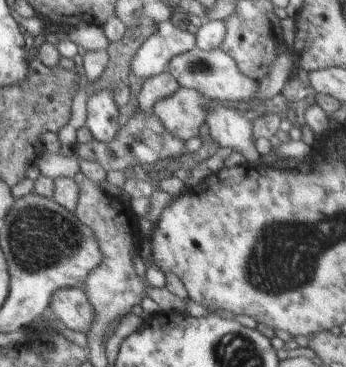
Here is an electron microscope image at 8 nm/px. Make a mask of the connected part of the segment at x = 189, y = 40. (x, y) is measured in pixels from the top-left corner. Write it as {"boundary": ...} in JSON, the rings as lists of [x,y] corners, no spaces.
{"boundary":[[[170,20],[164,21],[159,23],[158,31],[136,51],[129,64],[129,73],[138,79],[148,80],[165,72],[176,55],[195,48],[195,35],[174,27]]]}

